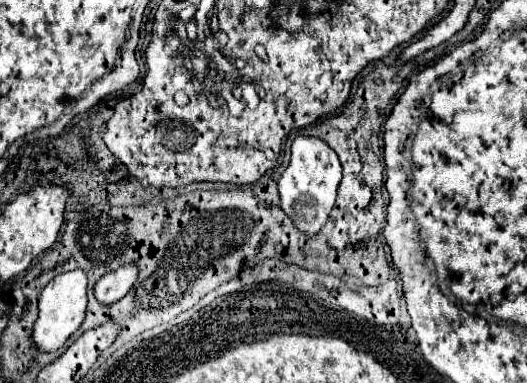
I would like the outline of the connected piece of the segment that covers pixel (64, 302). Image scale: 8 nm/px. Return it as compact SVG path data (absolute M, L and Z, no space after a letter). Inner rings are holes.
M73 270L73 272L65 272L55 276L39 294L39 316L33 324L33 332L31 332L31 346L39 352L53 352L57 348L61 348L65 344L65 340L69 336L73 336L83 318L85 318L85 308L87 308L87 276L81 270Z

